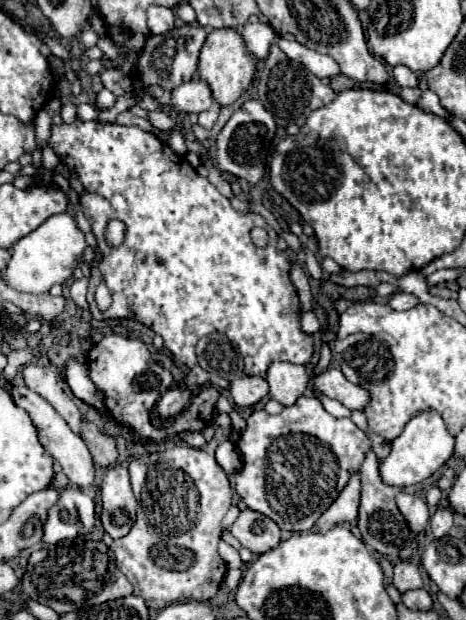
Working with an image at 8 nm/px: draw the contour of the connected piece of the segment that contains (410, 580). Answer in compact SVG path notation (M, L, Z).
M401 561L395 565L395 575L393 575L393 585L401 591L407 593L411 589L421 589L423 579L419 573L419 567L411 561Z

